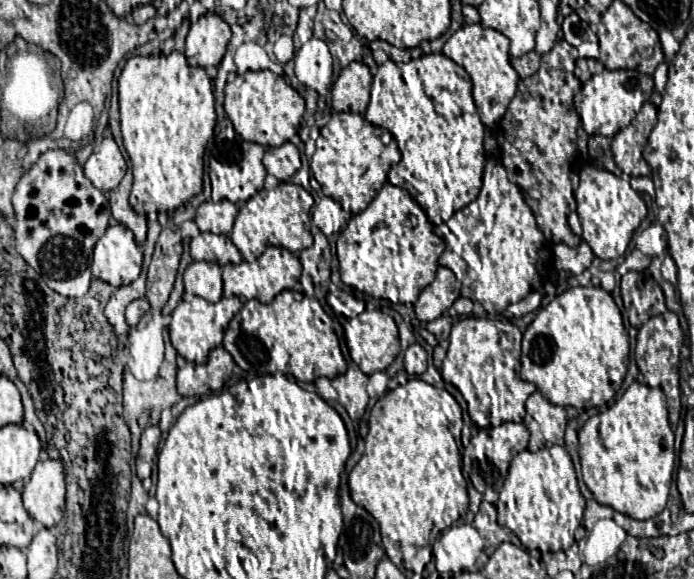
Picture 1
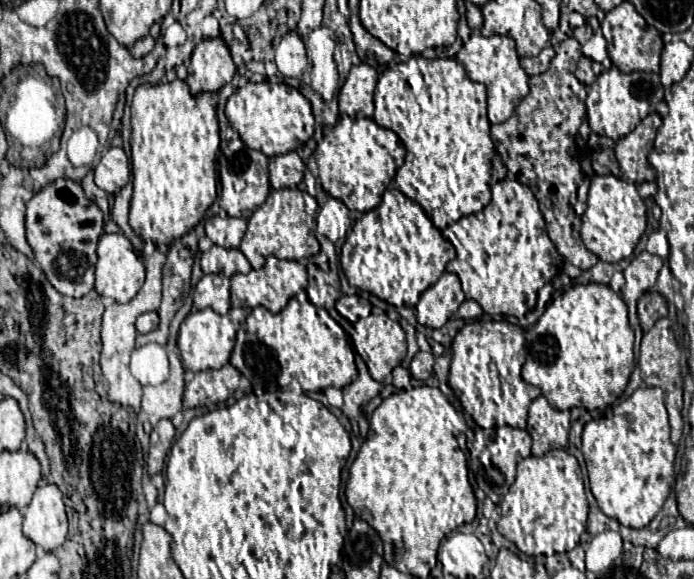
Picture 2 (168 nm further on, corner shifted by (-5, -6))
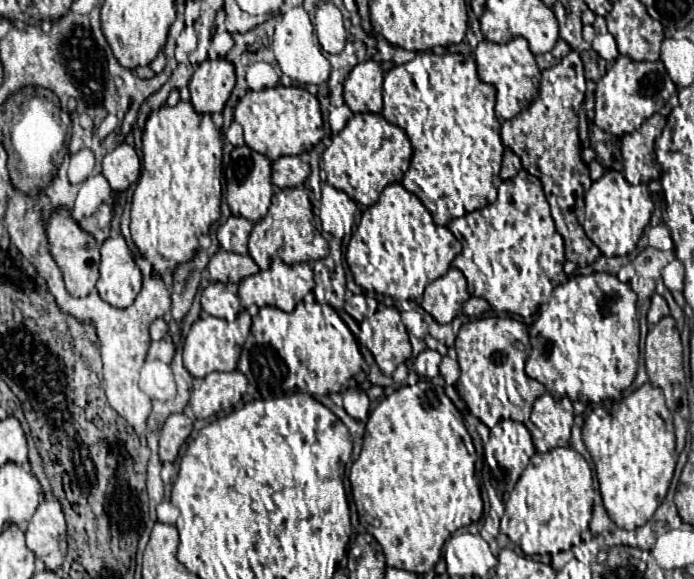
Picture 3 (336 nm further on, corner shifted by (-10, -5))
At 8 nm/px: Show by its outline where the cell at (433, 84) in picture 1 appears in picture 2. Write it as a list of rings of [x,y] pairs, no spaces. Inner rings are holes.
[[[420,55],[407,62],[388,66],[379,76],[375,89],[375,123],[391,129],[403,141],[407,155],[401,169],[397,169],[395,183],[403,195],[417,201],[429,215],[435,227],[443,230],[459,220],[459,217],[481,211],[489,199],[489,179],[491,179],[491,159],[495,147],[489,135],[485,87],[471,81],[455,59],[426,59]]]

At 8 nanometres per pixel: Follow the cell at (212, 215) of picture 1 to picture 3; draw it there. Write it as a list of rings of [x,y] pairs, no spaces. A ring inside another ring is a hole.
[[[230,216],[216,232],[220,246],[226,252],[234,254],[248,254],[248,236],[252,230],[252,222],[242,216]]]

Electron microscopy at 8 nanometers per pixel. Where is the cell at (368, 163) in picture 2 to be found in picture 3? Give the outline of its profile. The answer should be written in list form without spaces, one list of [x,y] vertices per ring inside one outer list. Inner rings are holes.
[[[354,114],[344,130],[340,130],[332,144],[322,154],[322,164],[328,174],[328,184],[346,192],[352,200],[372,206],[378,202],[380,192],[392,184],[400,182],[410,166],[412,146],[406,132],[390,124],[382,114]]]

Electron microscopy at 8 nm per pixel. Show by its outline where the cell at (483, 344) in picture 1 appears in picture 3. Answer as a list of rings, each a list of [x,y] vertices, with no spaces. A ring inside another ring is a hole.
[[[508,315],[474,318],[460,328],[456,336],[456,354],[460,362],[456,390],[478,420],[482,420],[488,428],[494,428],[498,420],[526,422],[530,418],[534,400],[542,396],[546,388],[524,374],[530,340],[522,322]]]

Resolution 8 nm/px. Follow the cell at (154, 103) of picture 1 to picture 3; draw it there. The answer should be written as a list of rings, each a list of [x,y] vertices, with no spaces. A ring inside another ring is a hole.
[[[178,102],[174,108],[162,106],[158,112],[150,114],[142,136],[142,154],[144,170],[132,198],[130,232],[140,254],[152,264],[158,276],[164,276],[168,270],[176,270],[180,264],[194,258],[200,250],[200,236],[206,236],[210,226],[220,218],[222,134],[214,126],[210,114],[198,114],[190,102]]]

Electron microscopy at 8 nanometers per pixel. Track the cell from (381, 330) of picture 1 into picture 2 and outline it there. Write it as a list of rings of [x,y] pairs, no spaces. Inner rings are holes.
[[[369,315],[367,325],[367,349],[363,349],[365,363],[375,381],[383,381],[393,367],[401,363],[407,353],[405,331],[397,321],[383,315]]]

